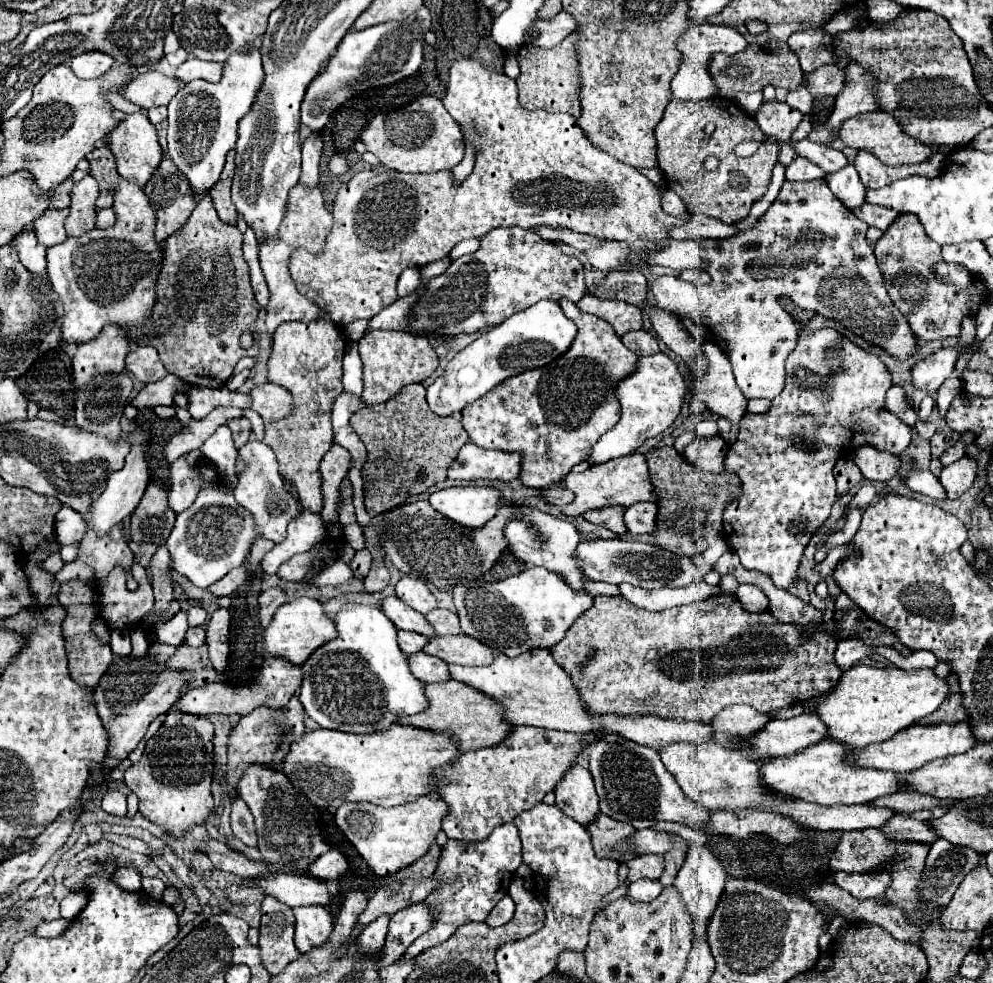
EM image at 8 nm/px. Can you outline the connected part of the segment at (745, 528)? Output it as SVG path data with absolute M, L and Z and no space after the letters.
M821 327L813 331L801 331L797 347L789 353L787 365L803 365L803 369L823 369L821 385L815 381L803 381L803 387L795 383L785 383L785 389L771 401L770 409L761 414L746 412L740 421L739 437L729 445L725 455L725 473L737 475L741 479L741 495L725 505L723 529L729 547L741 559L745 569L755 569L771 577L777 587L789 587L797 577L797 565L801 561L803 549L825 519L831 513L831 503L835 499L835 477L833 467L843 449L853 451L855 447L869 443L879 451L889 451L893 455L903 453L911 443L911 429L899 417L885 411L885 391L893 385L891 371L875 355L861 349L849 339L837 341L837 331L833 327Z

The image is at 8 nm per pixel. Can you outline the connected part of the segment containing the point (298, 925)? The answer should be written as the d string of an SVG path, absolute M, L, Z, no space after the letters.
M321 905L295 907L295 945L301 953L311 949L311 945L319 945L331 933L331 913Z

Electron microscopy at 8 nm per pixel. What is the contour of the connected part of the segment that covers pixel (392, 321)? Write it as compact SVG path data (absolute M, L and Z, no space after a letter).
M419 289L403 299L397 299L393 305L385 307L379 315L373 317L373 321L369 323L369 331L375 329L395 329L395 331L405 331L407 329L407 317L409 317L409 309L415 303L415 297L419 297Z

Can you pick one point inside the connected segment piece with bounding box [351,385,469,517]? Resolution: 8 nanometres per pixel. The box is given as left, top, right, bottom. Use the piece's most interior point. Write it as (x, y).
(407, 452)

